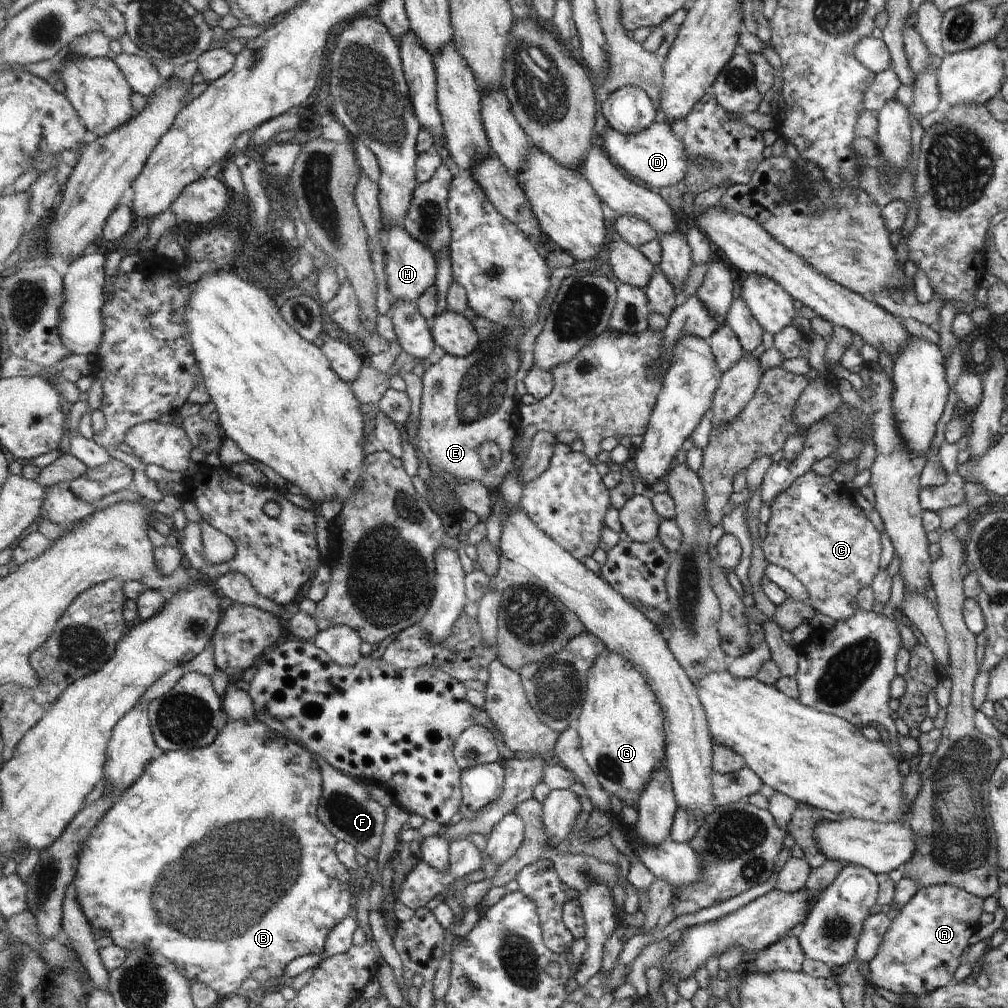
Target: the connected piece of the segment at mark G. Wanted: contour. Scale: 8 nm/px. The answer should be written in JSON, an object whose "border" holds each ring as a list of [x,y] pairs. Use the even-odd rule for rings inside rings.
{"border":[[[605,648],[589,670],[588,692],[585,705],[583,706],[576,728],[582,743],[582,752],[589,767],[594,770],[603,789],[614,796],[618,801],[618,807],[626,804],[639,806],[641,794],[645,786],[653,780],[653,774],[666,760],[666,732],[664,727],[664,710],[660,700],[649,683],[628,662],[613,650]]]}

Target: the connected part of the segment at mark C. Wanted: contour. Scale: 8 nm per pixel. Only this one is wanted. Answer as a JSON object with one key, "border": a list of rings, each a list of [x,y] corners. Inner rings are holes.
{"border":[[[810,470],[799,476],[785,491],[775,496],[775,499],[768,504],[771,510],[771,517],[769,523],[765,526],[767,534],[759,544],[763,551],[763,558],[767,563],[782,567],[787,570],[804,588],[810,599],[812,610],[831,617],[834,621],[845,621],[850,618],[858,609],[855,603],[855,596],[857,592],[864,587],[867,587],[872,582],[875,574],[878,572],[878,562],[881,551],[880,534],[871,525],[871,522],[865,518],[863,510],[860,510],[847,495],[846,486],[835,484],[830,476],[821,477],[814,474]]]}

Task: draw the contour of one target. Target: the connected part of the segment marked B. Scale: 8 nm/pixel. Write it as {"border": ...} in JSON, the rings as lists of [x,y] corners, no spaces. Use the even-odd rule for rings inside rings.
{"border":[[[257,718],[251,721],[232,721],[222,728],[215,742],[207,747],[163,753],[150,763],[141,778],[113,806],[113,810],[104,814],[93,834],[81,844],[75,868],[77,874],[73,886],[76,902],[92,929],[102,930],[113,943],[125,950],[137,951],[144,947],[152,951],[153,955],[160,955],[171,962],[189,983],[209,986],[221,999],[235,995],[235,991],[241,989],[241,984],[251,977],[256,968],[267,969],[272,977],[282,977],[287,974],[287,966],[298,957],[324,954],[327,938],[333,928],[352,916],[355,908],[351,871],[337,857],[338,839],[319,818],[318,810],[324,788],[316,756],[287,736],[276,734],[276,738],[271,740],[271,731],[271,728]],[[193,848],[221,850],[217,850],[215,854],[199,854]]]}

